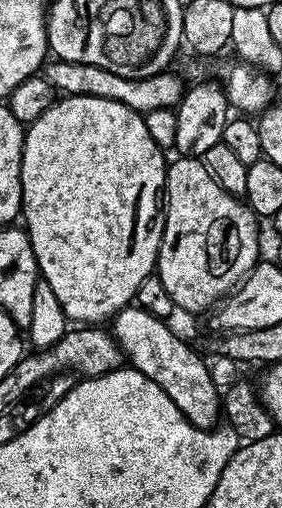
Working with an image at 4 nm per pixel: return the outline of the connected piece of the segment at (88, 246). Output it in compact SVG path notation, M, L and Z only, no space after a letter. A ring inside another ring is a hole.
M66 95L54 101L34 123L28 124L23 145L23 161L21 162L21 215L23 220L25 219L23 227L29 233L29 240L37 258L40 278L51 285L52 292L55 293L59 304L62 305L63 313L74 324L97 325L102 321L112 320L114 315L136 300L139 285L143 285L143 277L154 274L163 226L162 216L159 214L159 204L163 199L167 170L165 155L166 152L163 148L155 145L155 141L151 141L151 133L147 133L145 116L142 112L132 111L130 107L119 101L107 101L103 97Z

